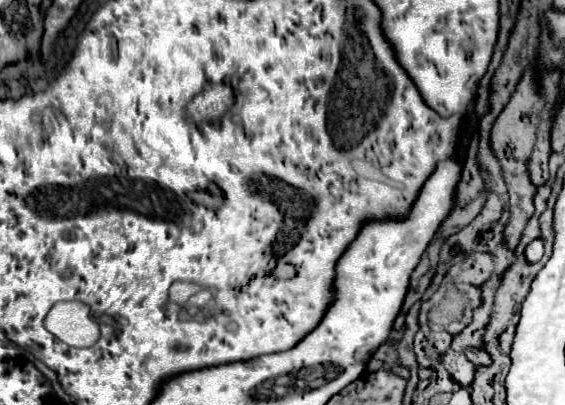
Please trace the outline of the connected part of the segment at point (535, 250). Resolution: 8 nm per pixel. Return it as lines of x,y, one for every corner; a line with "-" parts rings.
541,236
535,238
535,240
525,248
525,256
527,256
529,262
537,262
537,260
543,256
543,252
545,252
545,246
543,246
543,238
541,238

